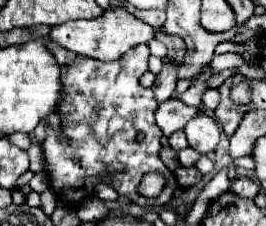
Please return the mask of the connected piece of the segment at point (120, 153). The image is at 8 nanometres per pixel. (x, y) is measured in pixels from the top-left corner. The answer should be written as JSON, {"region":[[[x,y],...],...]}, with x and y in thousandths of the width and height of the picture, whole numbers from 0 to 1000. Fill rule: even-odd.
{"region":[[[180,186],[173,212],[211,257],[233,301],[233,416],[203,504],[226,513],[233,584],[263,611],[263,637],[233,637],[203,584],[188,584],[188,549],[173,549],[173,619],[165,619],[165,752],[188,779],[188,823],[218,858],[218,885],[263,912],[293,912],[316,876],[353,858],[353,823],[376,796],[398,796],[451,867],[489,876],[519,912],[617,912],[647,885],[654,850],[677,841],[662,814],[662,779],[609,726],[609,575],[579,540],[586,451],[571,434],[571,398],[534,389],[519,345],[556,319],[556,248],[564,221],[549,195],[519,195],[489,212],[459,257],[421,274],[368,274],[331,248],[293,248],[263,221]],[[541,593],[534,628],[511,628],[511,602]],[[444,708],[474,743],[459,761],[406,761],[406,735]],[[594,752],[624,788],[624,823],[594,876],[541,876],[519,858],[519,814],[541,770]]]}

